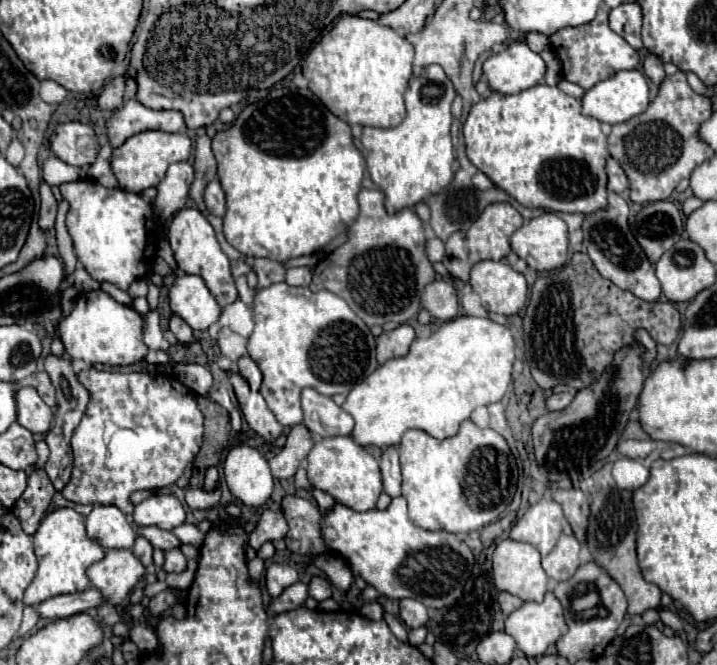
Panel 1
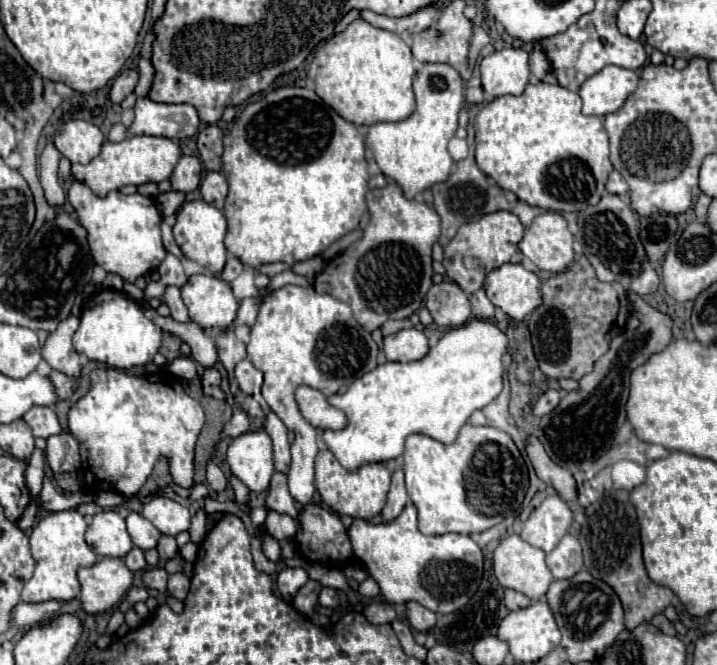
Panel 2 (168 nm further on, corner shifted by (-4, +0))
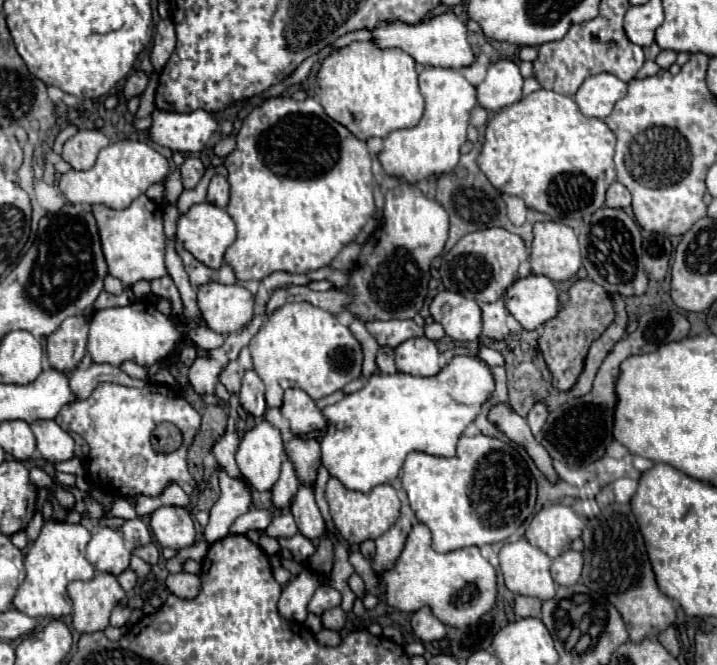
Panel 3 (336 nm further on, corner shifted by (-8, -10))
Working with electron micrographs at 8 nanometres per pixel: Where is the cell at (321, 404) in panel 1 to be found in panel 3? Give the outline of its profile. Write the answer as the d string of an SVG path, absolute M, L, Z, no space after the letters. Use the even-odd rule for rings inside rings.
M293 388L285 392L283 398L283 416L289 420L291 424L291 432L317 432L327 428L327 418L323 416L323 412L317 408L315 400L311 396L307 396L303 390Z

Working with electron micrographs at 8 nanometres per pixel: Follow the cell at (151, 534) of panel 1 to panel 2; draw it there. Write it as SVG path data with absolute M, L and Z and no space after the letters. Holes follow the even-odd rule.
M129 512L125 522L127 522L127 532L129 532L135 546L139 546L141 550L155 548L161 532L147 518L143 518L137 512Z

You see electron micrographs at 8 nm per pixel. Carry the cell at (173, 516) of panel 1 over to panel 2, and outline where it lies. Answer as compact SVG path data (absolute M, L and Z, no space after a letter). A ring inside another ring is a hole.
M151 498L145 506L143 506L143 512L141 512L157 530L165 530L161 534L165 536L177 536L179 532L185 532L189 528L189 522L191 522L191 514L189 510L171 500L171 498Z

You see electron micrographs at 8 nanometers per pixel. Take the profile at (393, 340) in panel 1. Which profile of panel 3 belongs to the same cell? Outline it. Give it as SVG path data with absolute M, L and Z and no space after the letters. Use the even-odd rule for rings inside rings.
M419 336L411 338L395 348L395 366L397 372L413 376L435 376L439 366L439 350L433 340Z

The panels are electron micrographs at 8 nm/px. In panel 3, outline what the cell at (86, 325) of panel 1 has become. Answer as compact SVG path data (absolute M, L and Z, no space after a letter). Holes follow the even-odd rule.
M133 302L125 308L105 308L95 312L89 326L87 352L97 364L121 366L123 362L135 362L139 366L153 366L161 362L181 338L177 322L171 316L163 316L151 302Z

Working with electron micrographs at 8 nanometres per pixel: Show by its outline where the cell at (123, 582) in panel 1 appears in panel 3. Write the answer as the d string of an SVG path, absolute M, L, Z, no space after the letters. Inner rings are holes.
M99 572L91 580L75 580L67 592L73 600L73 628L83 634L105 630L111 610L125 598L117 576L109 572Z

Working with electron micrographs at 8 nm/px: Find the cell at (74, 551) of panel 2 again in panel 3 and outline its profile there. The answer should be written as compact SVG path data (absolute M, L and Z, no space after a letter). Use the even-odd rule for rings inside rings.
M49 520L37 540L31 544L25 556L27 578L15 594L13 606L33 618L53 616L61 618L73 612L73 602L67 594L67 584L73 580L91 580L95 576L95 568L85 558L85 546L91 538L91 532L83 524L67 524Z

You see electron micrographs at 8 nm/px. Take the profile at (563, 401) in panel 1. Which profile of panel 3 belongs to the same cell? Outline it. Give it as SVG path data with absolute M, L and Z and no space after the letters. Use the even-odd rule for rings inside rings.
M537 402L537 404L531 408L529 416L527 416L527 424L531 426L531 432L533 432L535 436L541 432L541 428L543 428L543 424L545 424L547 418L549 418L549 408L547 408L547 404Z

